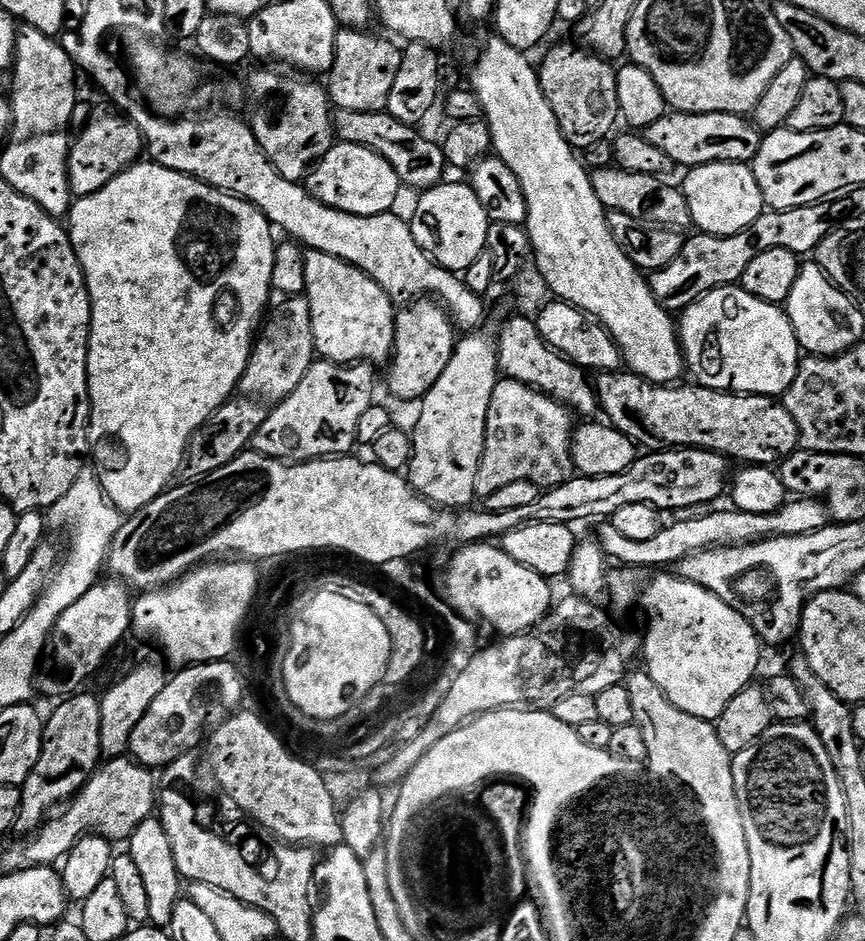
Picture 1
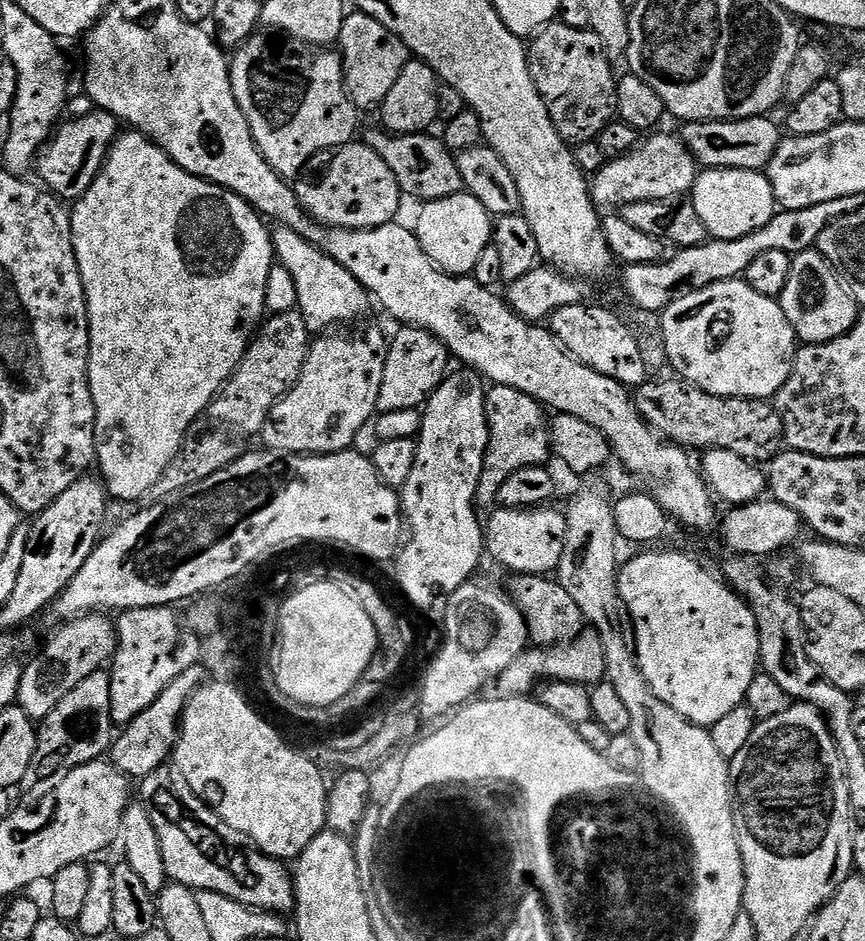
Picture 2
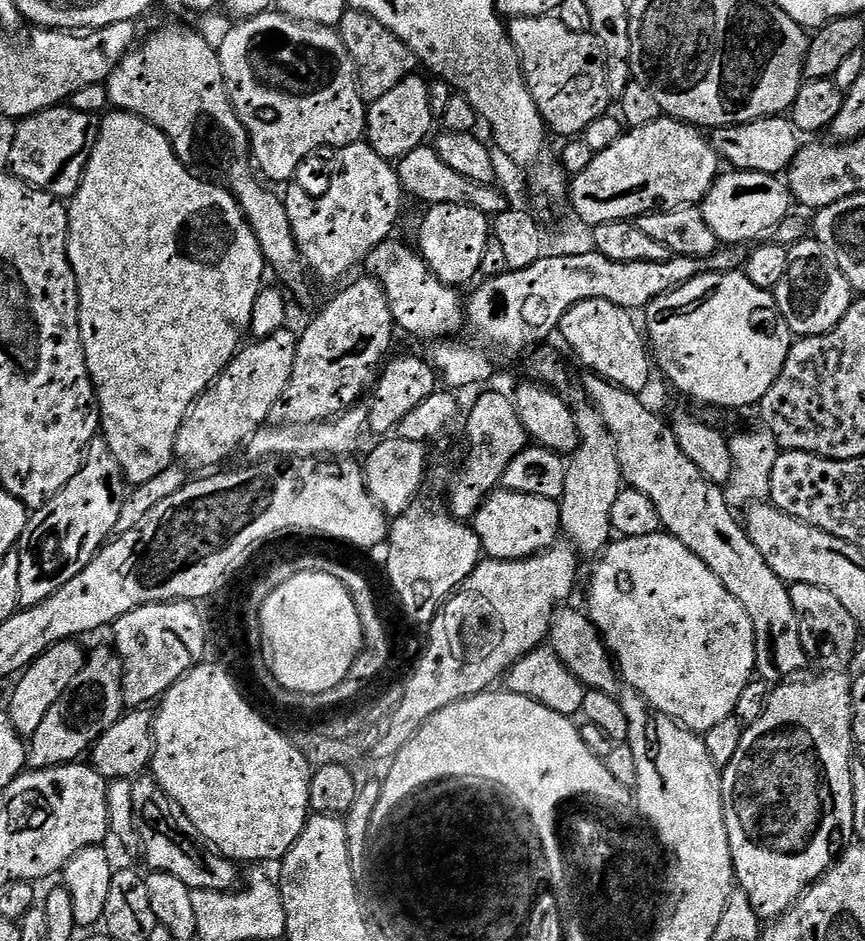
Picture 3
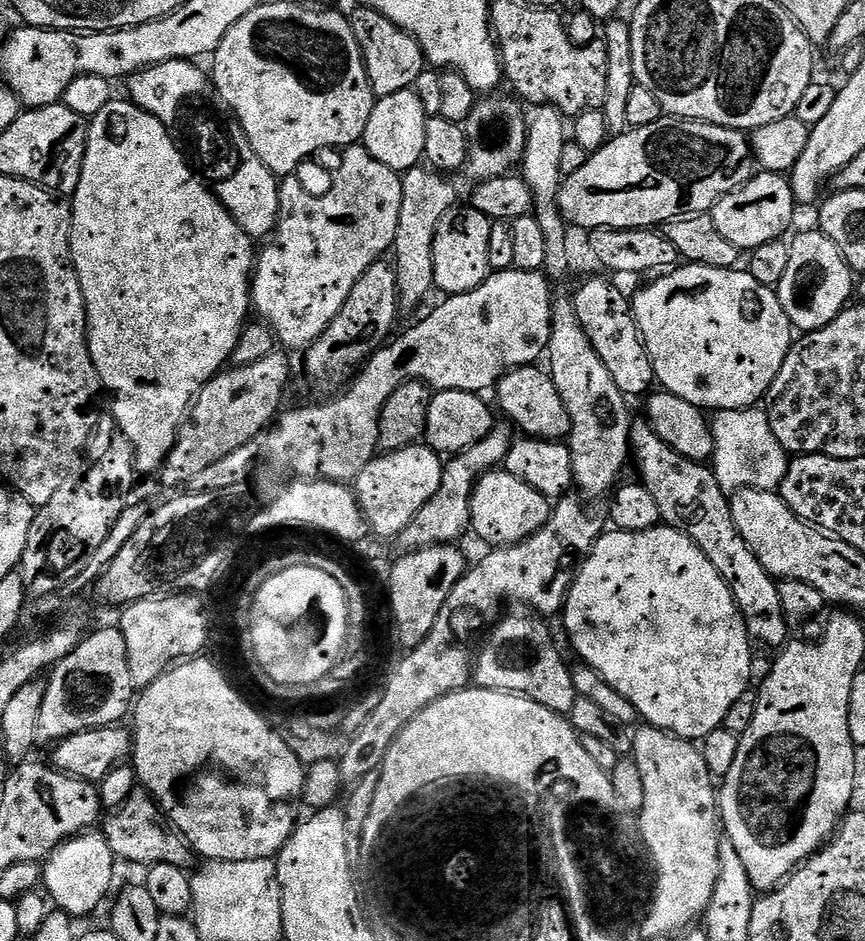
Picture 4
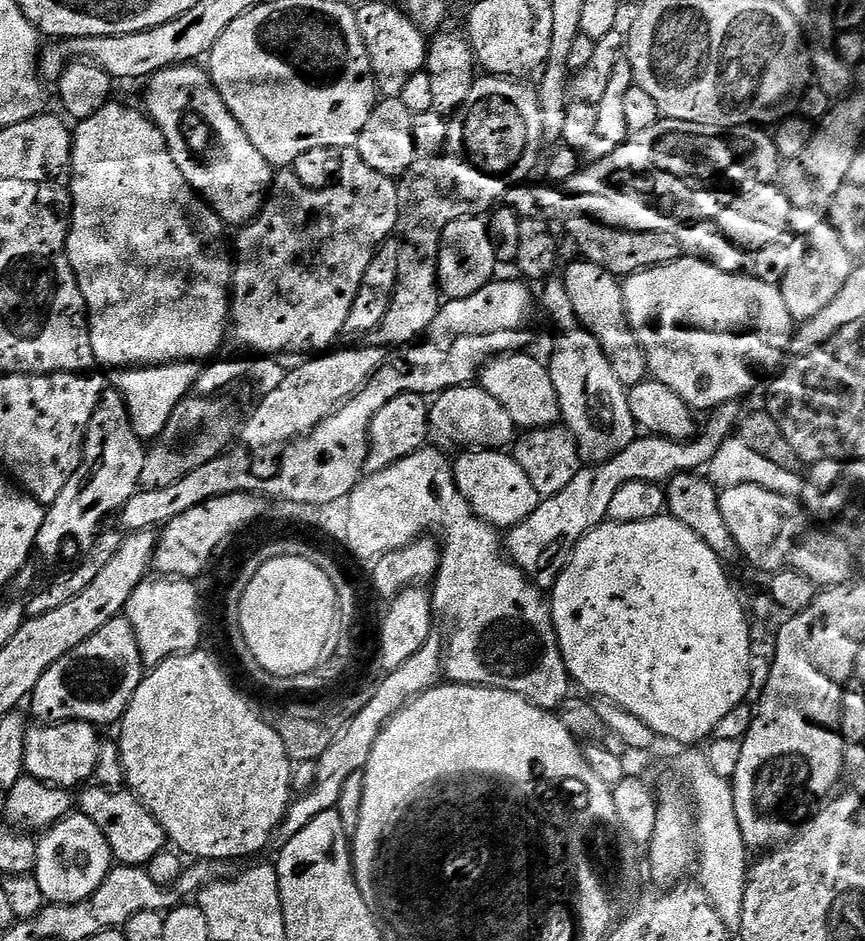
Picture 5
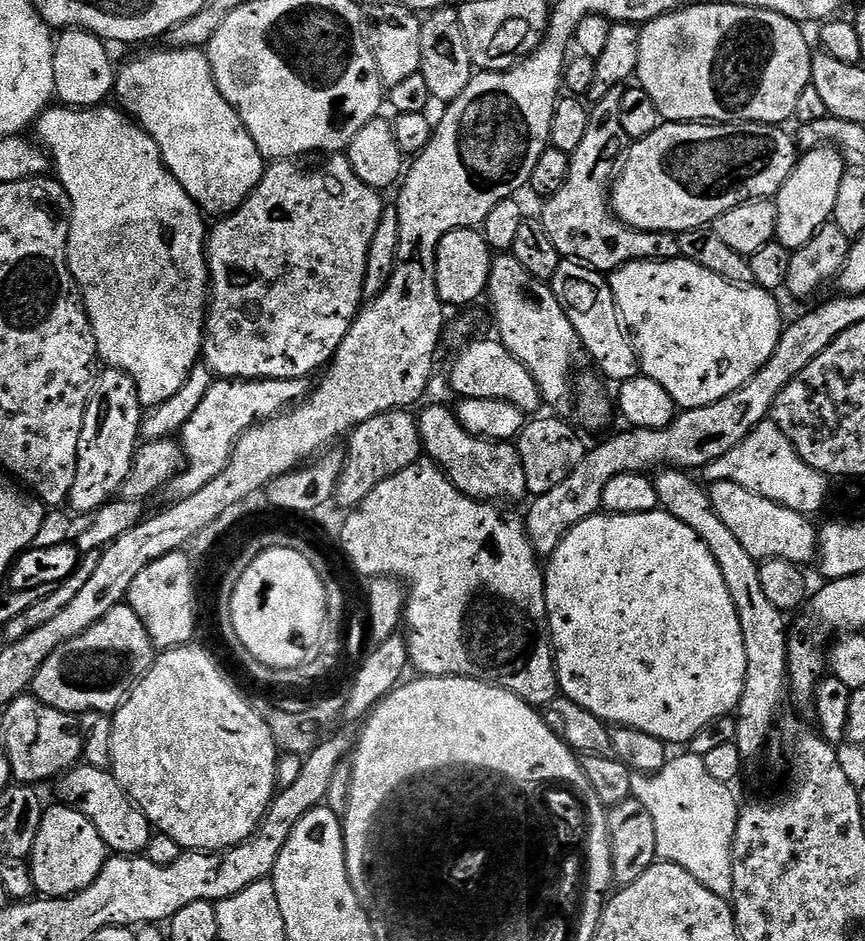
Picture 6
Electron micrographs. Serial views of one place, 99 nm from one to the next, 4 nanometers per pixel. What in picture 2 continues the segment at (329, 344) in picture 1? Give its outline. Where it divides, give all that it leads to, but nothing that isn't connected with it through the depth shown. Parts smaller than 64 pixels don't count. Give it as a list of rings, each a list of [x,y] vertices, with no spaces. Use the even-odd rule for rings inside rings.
[[[280,226],[277,229],[272,232],[272,247],[279,263],[290,270],[294,286],[298,286],[296,308],[302,314],[309,333],[320,334],[325,330],[335,329],[332,328],[335,324],[348,324],[351,320],[358,319],[370,305],[369,294],[362,282],[358,282],[358,278],[354,278],[350,270],[334,262],[334,258],[330,258],[323,247],[302,238],[289,228]]]

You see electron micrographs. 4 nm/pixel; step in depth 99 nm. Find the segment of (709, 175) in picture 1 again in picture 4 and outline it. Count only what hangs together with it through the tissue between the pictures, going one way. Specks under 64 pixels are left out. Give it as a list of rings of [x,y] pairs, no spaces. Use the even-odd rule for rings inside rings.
[[[761,171],[740,188],[726,194],[712,207],[710,213],[714,226],[735,248],[751,250],[771,240],[779,240],[784,231],[792,224],[792,215],[798,211],[798,205],[792,185],[787,175],[779,172]]]

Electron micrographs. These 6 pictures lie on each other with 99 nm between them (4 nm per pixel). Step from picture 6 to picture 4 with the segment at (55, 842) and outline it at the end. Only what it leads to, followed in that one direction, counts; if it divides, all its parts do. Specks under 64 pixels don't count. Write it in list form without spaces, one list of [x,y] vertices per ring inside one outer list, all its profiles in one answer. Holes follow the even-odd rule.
[[[85,830],[78,836],[69,836],[63,840],[48,857],[42,868],[42,888],[47,899],[59,911],[73,918],[88,916],[104,899],[109,899],[116,867],[118,861],[112,855],[103,831]]]

